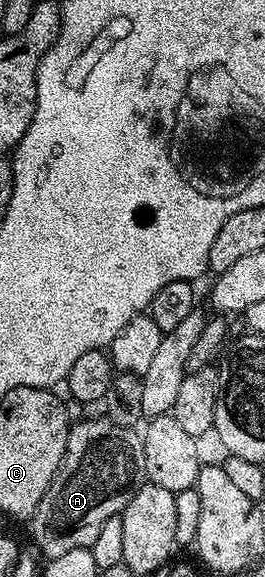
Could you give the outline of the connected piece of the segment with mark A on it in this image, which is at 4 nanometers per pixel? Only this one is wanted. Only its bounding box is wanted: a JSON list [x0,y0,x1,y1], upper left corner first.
[31,416,146,559]

